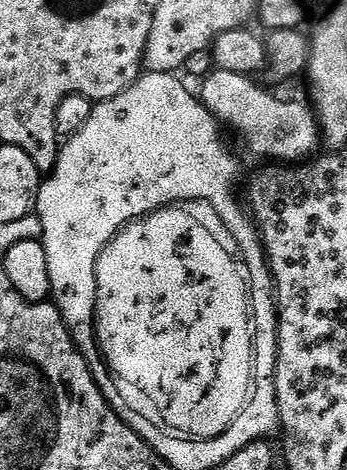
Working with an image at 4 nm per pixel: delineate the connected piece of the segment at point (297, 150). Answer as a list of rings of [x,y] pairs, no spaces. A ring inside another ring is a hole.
[[[214,69],[200,86],[202,104],[215,115],[222,127],[229,129],[230,126],[245,141],[251,153],[265,158],[261,160],[297,164],[318,153],[317,145],[323,142],[323,131],[316,113],[308,105],[305,107],[301,102],[280,102],[271,91],[264,90],[257,80],[239,72]]]

